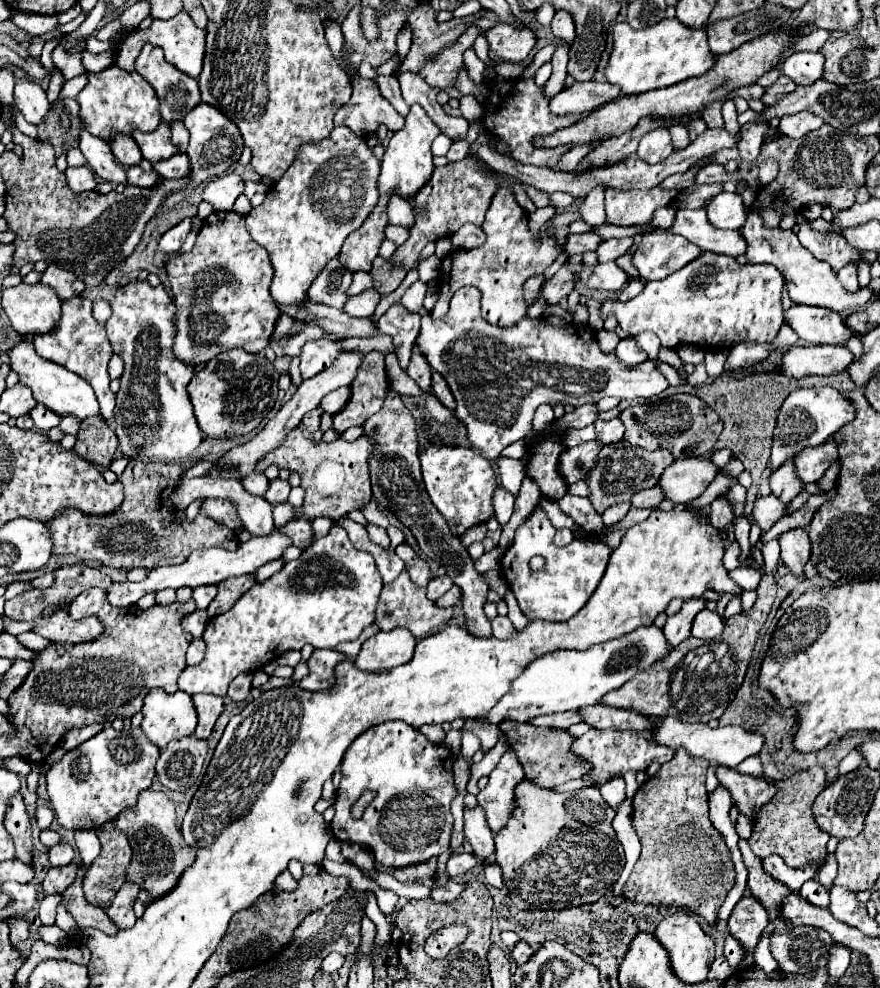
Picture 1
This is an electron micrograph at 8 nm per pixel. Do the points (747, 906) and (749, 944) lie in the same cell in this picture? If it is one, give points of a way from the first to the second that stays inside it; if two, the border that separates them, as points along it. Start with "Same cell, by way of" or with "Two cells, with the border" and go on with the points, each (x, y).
Same cell, by way of (759, 918)

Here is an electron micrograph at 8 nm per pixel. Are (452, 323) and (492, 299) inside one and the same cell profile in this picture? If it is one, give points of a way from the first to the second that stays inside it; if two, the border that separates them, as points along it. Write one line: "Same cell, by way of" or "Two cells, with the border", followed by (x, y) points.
Two cells, with the border (475, 287), (481, 291), (481, 314), (483, 315), (483, 318), (485, 320), (488, 320), (490, 323), (492, 323)

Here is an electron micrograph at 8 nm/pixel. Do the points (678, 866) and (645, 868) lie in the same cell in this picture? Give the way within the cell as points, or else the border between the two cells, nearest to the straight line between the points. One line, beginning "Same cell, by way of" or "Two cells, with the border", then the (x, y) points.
Same cell, by way of (661, 864)

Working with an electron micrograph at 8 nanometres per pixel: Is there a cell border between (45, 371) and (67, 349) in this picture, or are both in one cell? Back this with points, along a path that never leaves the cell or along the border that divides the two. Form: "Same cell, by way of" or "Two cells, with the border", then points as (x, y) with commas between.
Two cells, with the border (31, 338), (35, 352), (41, 358), (55, 362), (55, 364), (59, 364), (59, 366), (74, 372), (83, 380), (86, 380), (97, 397)

